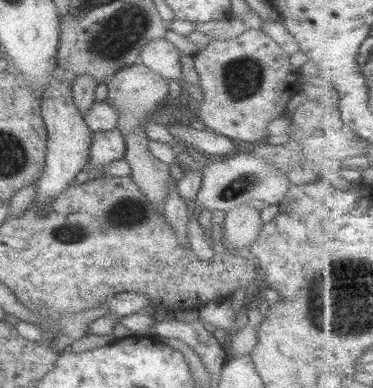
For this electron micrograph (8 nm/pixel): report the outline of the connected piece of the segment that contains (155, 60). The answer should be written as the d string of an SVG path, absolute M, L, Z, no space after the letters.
M164 38L152 39L140 51L139 64L167 81L180 81L182 79L179 61L181 55L180 49Z

